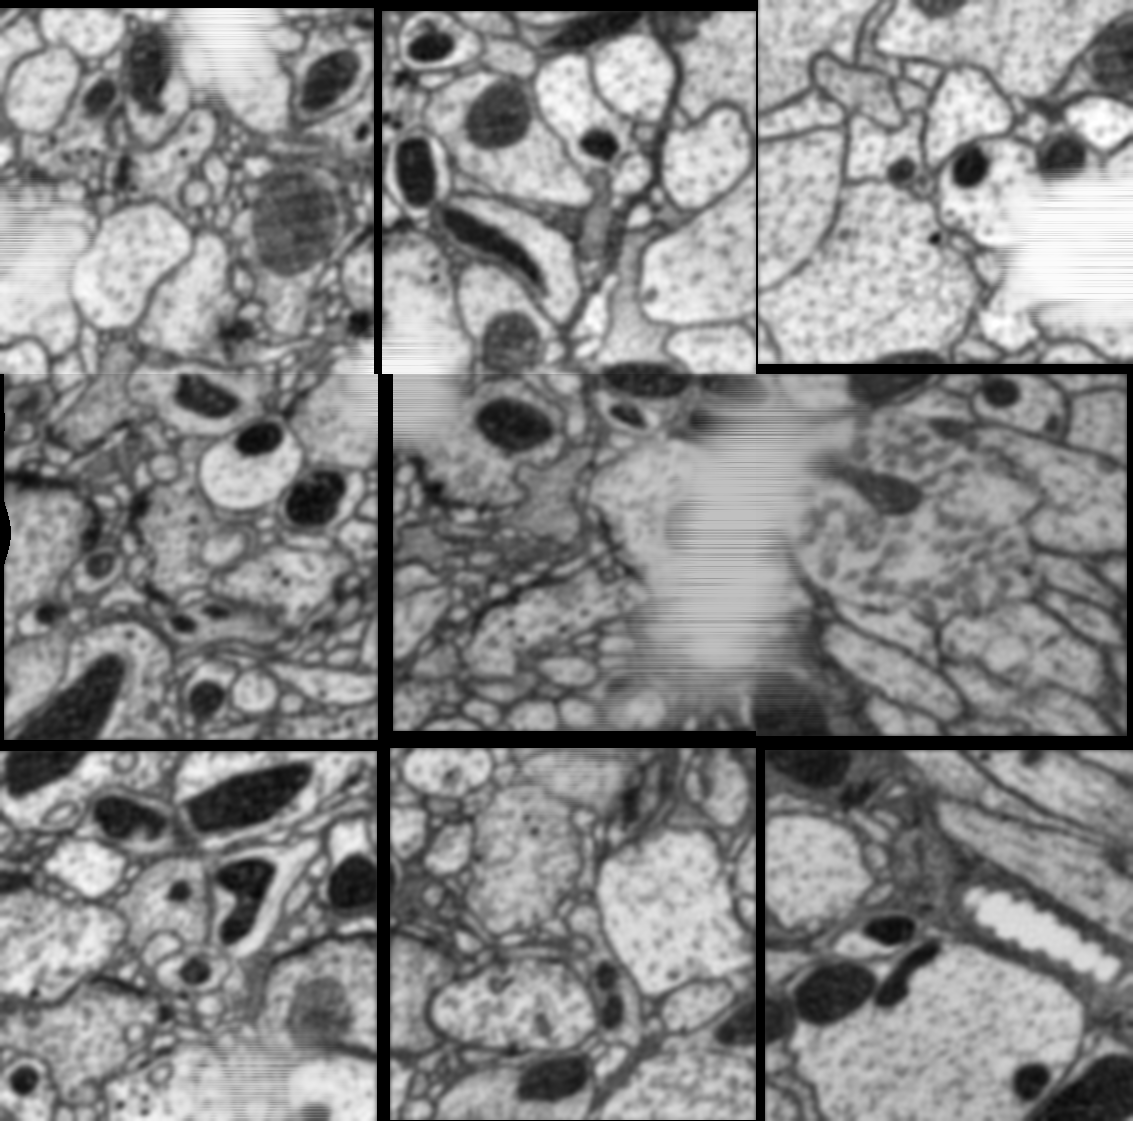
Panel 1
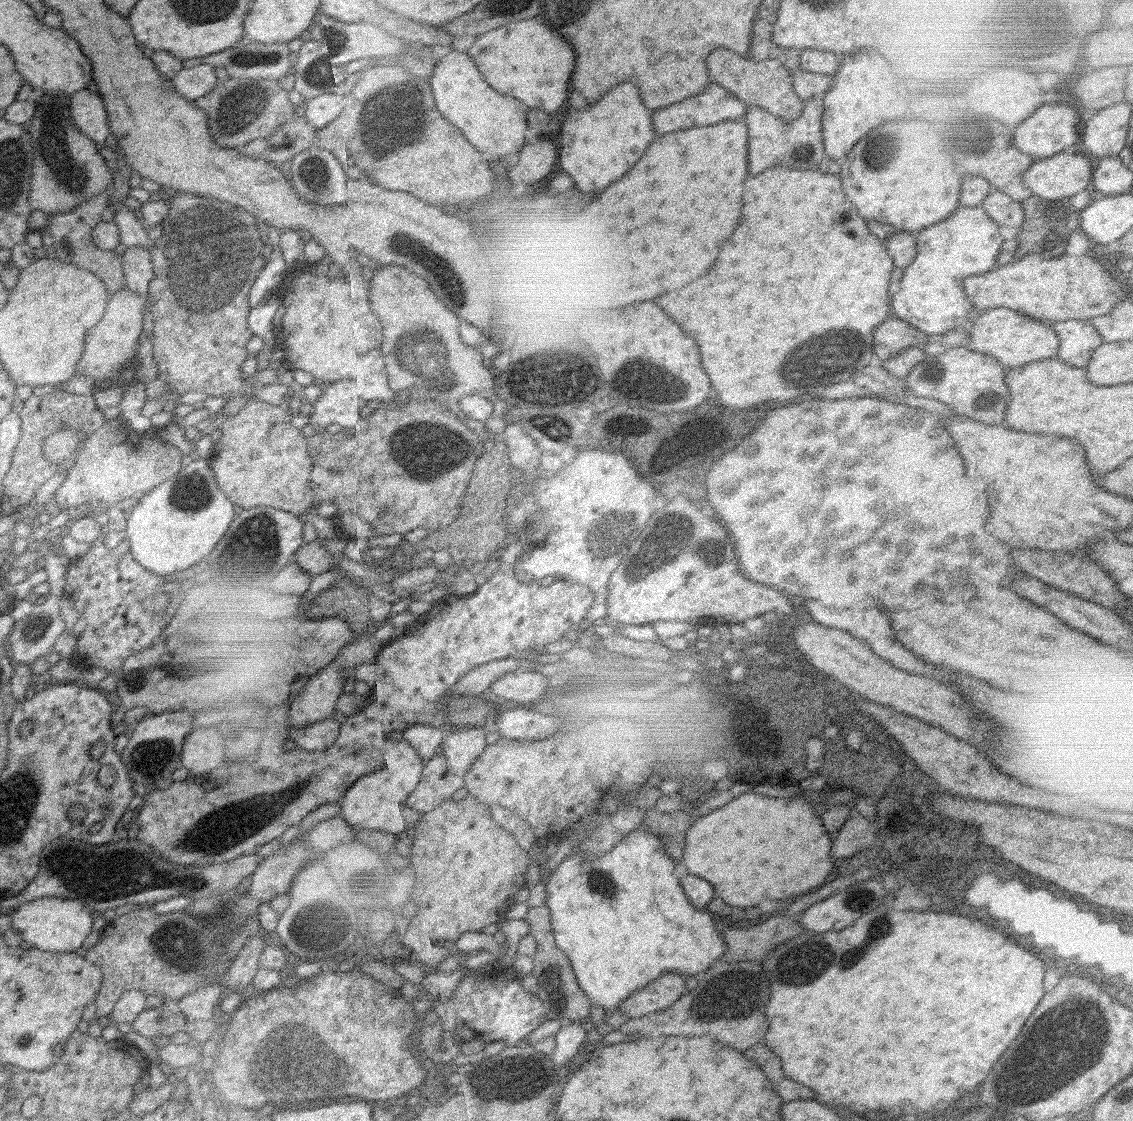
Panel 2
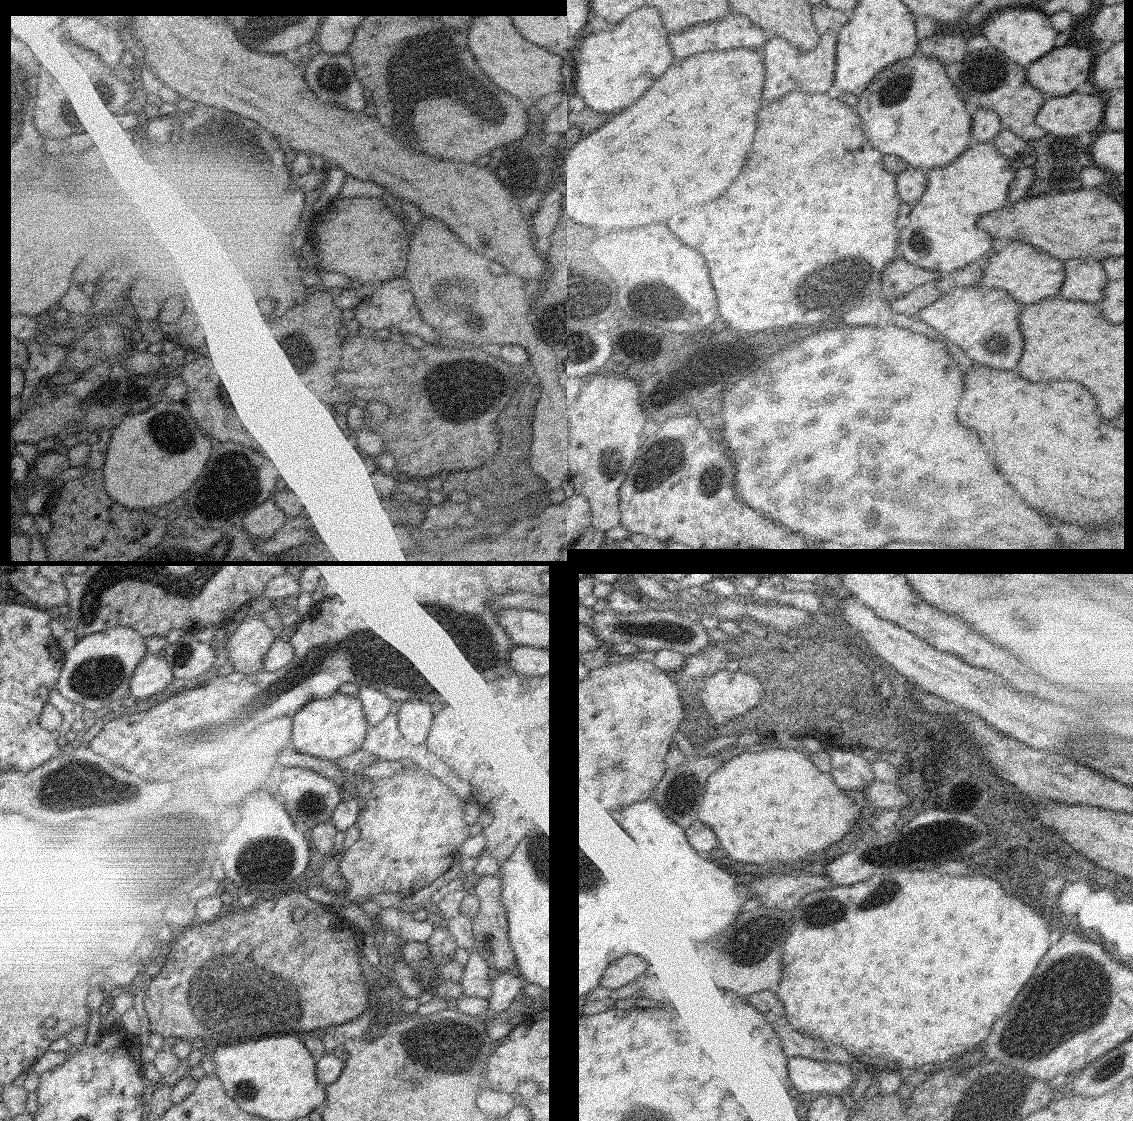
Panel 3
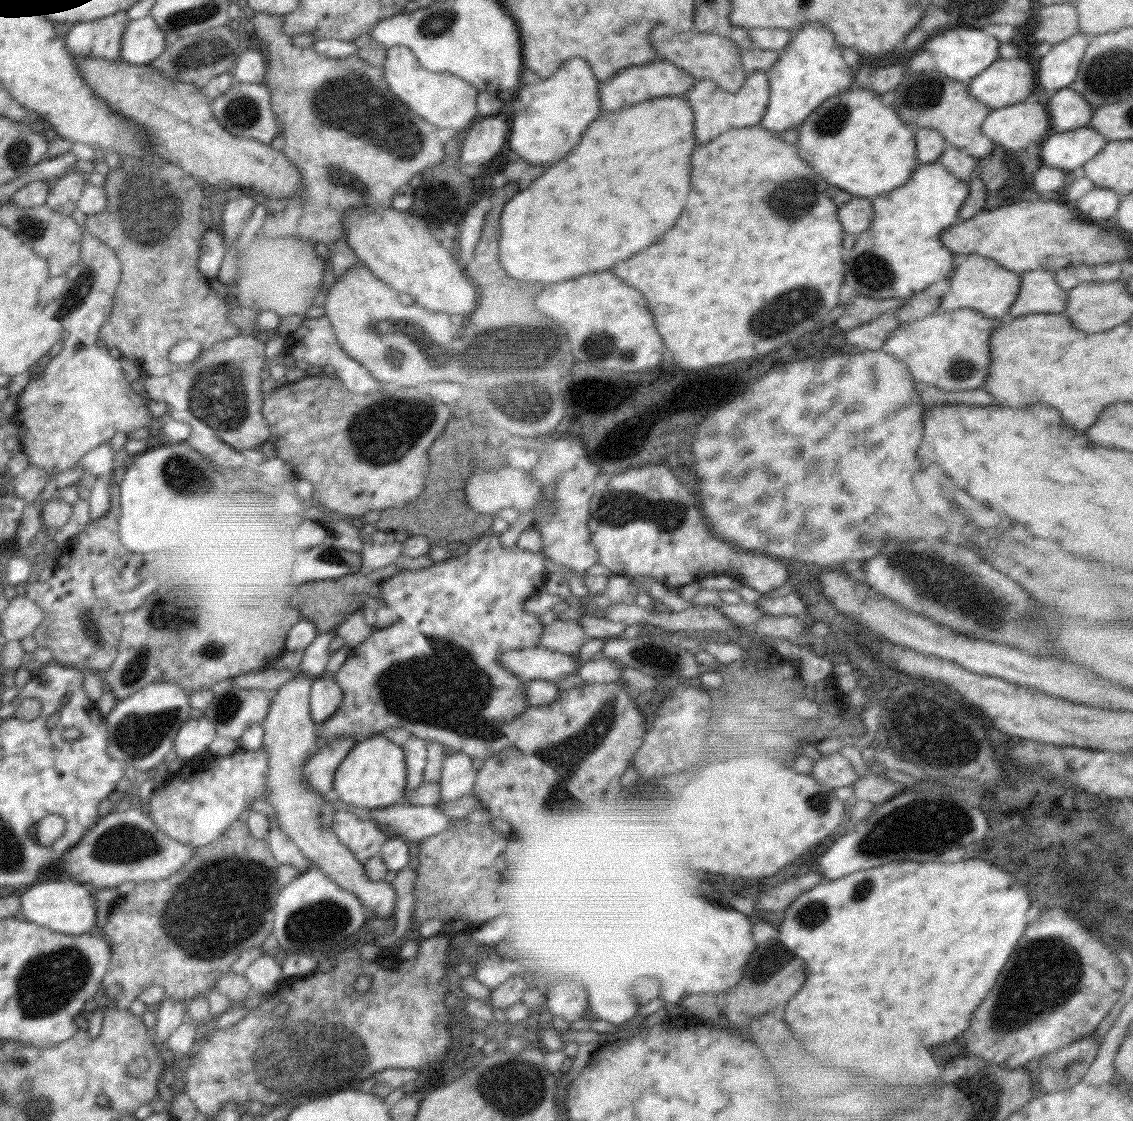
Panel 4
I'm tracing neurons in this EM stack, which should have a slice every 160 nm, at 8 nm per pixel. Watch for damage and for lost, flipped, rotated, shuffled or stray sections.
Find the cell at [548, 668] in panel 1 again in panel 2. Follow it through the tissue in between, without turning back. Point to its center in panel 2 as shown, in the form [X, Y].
[522, 688]

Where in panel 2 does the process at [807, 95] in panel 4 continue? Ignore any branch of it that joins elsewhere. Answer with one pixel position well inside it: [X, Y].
[866, 93]

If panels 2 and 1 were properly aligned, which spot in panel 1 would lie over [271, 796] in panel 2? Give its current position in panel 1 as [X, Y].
[321, 758]

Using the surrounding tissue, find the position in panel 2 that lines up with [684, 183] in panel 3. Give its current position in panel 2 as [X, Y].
[675, 263]

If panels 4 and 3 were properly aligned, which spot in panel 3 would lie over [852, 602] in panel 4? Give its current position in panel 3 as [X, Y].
[900, 608]

